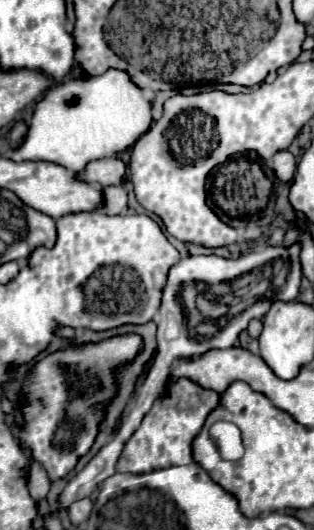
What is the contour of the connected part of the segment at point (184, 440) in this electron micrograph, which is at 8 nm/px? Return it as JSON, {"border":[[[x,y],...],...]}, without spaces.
{"border":[[[179,379],[169,385],[153,403],[151,411],[143,417],[141,427],[127,441],[117,471],[125,473],[149,473],[155,469],[165,469],[173,465],[191,463],[191,441],[203,427],[209,411],[219,403],[219,393],[203,389],[189,379]]]}

